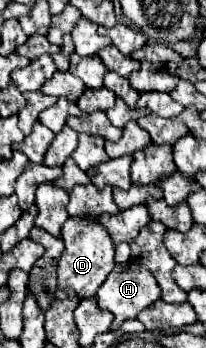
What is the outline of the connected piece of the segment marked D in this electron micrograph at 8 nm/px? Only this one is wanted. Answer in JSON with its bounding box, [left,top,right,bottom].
[59,220,115,298]

